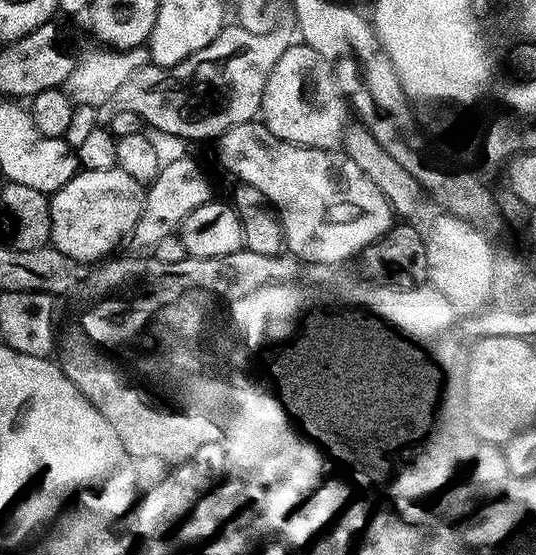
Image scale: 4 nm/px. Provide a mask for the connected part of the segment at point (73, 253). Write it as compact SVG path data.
M124 166L77 172L66 186L51 193L51 243L75 260L95 262L111 257L117 251L115 248L136 231L136 223L144 210L144 193L141 181Z

